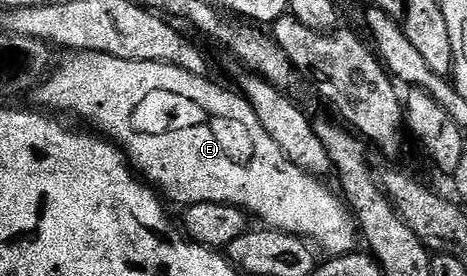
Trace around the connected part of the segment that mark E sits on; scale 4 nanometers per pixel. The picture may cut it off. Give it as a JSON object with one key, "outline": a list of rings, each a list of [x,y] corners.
{"outline":[[[74,52],[60,66],[61,62],[37,87],[41,105],[47,111],[63,110],[91,122],[86,124],[117,144],[131,167],[167,199],[182,202],[183,207],[195,206],[197,202],[238,206],[247,215],[255,214],[263,227],[295,234],[319,251],[327,250],[325,253],[330,256],[348,254],[355,249],[354,241],[359,241],[360,234],[345,201],[322,183],[325,181],[304,172],[280,152],[280,144],[264,132],[260,120],[256,120],[256,112],[241,93],[225,90],[210,78],[201,78],[175,66],[120,60],[107,54]]]}

